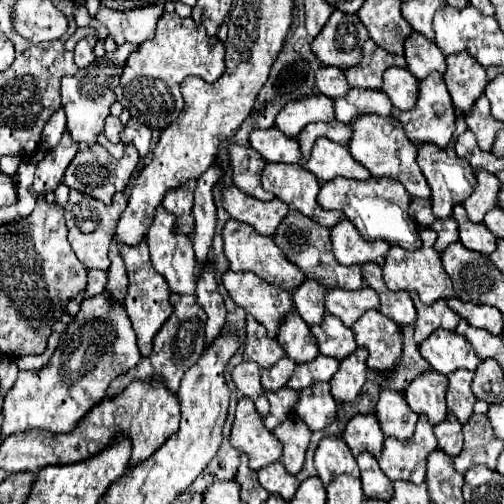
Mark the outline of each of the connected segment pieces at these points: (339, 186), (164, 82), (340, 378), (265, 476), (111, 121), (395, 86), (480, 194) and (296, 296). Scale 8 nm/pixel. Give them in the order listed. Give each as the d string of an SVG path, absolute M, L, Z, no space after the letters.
M336 177L332 181L322 183L318 203L324 209L338 209L342 211L364 235L364 239L382 239L388 241L390 245L400 245L408 251L414 251L422 245L418 237L418 225L410 219L408 215L408 205L410 205L410 195L400 185L398 179L392 177L370 177L366 181L354 181L346 177Z
M164 13L156 25L154 39L144 41L136 53L128 57L120 87L116 89L116 99L130 111L130 117L138 117L146 127L162 131L182 111L180 83L188 75L202 75L204 81L212 83L224 69L224 45L216 37L210 37L204 27L198 27L192 19Z
M358 347L352 355L340 361L340 369L330 379L332 397L336 401L354 401L366 381L366 357L368 351Z
M280 461L262 467L262 469L258 471L258 479L260 479L260 485L262 485L268 493L278 493L278 495L282 495L284 501L290 501L292 495L294 495L296 489L298 489L298 485L300 485L300 483L296 481L296 477L290 475Z
M110 115L110 117L106 119L106 131L104 131L104 135L108 137L110 143L118 143L118 141L120 141L120 133L122 133L122 129L124 129L124 125L120 123L120 119Z
M390 67L384 73L382 91L390 97L392 105L400 111L410 111L418 99L418 79L402 67Z
M480 171L476 173L476 191L472 191L472 195L468 199L464 199L462 207L466 209L470 221L480 223L484 219L484 215L496 207L496 197L500 191L500 181L496 179L496 175Z
M308 279L292 291L294 309L308 325L316 325L324 319L324 313L326 313L324 295L326 295L326 287L322 287L320 283L308 281Z

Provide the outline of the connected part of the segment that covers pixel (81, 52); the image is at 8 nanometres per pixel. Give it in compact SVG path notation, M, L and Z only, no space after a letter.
M84 37L76 49L74 49L74 63L80 67L80 69L86 69L90 63L94 63L96 55L94 55L94 45L96 45L96 39L94 37Z

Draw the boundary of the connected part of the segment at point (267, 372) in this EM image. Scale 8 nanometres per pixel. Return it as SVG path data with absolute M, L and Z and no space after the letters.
M282 357L272 369L262 369L260 377L262 377L262 387L266 391L278 391L286 385L286 381L290 379L292 371L296 369L296 363L290 357Z

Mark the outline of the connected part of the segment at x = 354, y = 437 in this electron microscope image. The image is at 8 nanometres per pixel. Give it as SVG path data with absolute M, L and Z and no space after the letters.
M358 413L348 421L342 439L346 441L354 457L358 457L362 451L368 451L378 459L384 443L384 433L380 431L380 423L376 423L376 415Z

